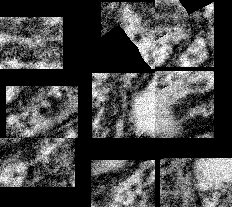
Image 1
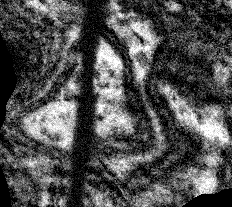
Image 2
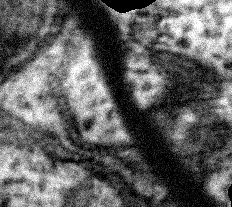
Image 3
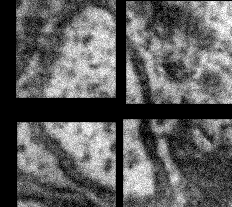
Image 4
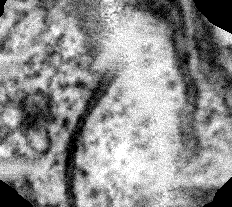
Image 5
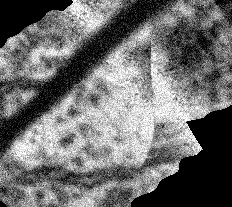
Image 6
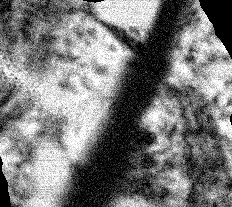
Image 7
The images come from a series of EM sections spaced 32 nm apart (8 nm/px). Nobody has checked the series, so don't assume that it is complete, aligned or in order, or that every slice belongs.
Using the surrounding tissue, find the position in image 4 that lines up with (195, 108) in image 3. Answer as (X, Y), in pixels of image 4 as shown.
(197, 60)

